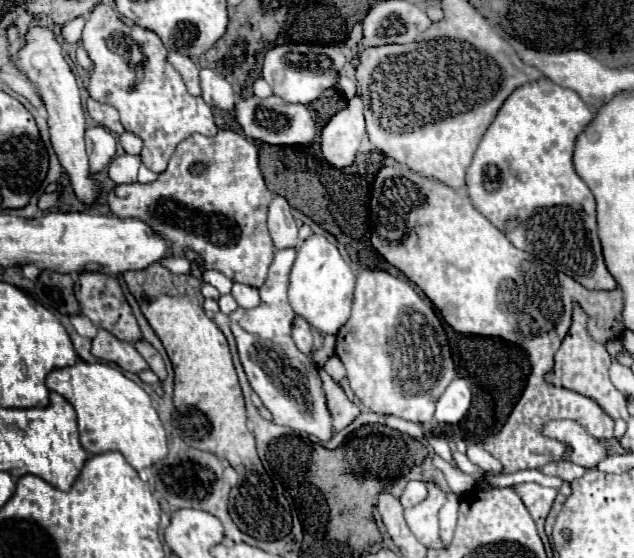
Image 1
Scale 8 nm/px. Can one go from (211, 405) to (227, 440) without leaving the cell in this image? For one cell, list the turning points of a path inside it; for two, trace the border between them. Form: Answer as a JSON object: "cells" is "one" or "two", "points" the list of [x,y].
{"cells":"one","points":[[223,435]]}

